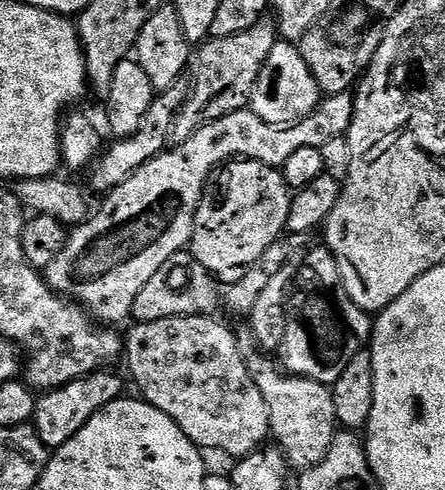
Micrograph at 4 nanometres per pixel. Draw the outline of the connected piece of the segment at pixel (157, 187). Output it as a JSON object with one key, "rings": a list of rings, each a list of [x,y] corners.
{"rings":[[[350,92],[327,95],[320,100],[318,109],[295,125],[274,125],[265,123],[250,108],[238,109],[236,113],[225,115],[197,131],[180,145],[168,148],[157,155],[145,167],[137,170],[125,183],[106,194],[103,210],[87,218],[84,225],[74,226],[67,238],[67,245],[57,255],[57,259],[45,270],[47,284],[56,293],[86,307],[92,318],[103,323],[128,320],[131,317],[133,299],[137,299],[141,287],[161,271],[161,267],[171,257],[184,252],[191,244],[193,227],[197,219],[199,204],[203,202],[213,174],[232,159],[250,159],[266,165],[282,167],[301,147],[322,149],[338,137],[346,137],[351,121],[355,117],[355,99]]]}

